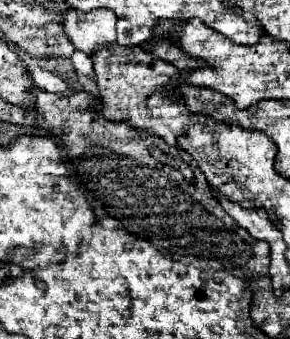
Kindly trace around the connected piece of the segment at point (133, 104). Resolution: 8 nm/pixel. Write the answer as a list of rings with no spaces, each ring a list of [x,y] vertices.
[[[112,43],[110,47],[96,49],[96,53],[92,55],[92,61],[94,61],[96,77],[98,77],[102,115],[106,115],[106,119],[110,119],[114,123],[124,121],[128,127],[138,129],[138,131],[150,131],[174,147],[178,147],[180,135],[182,133],[186,135],[188,125],[206,121],[204,115],[188,113],[184,105],[176,105],[176,103],[166,103],[160,107],[150,105],[152,83],[172,83],[172,77],[178,77],[178,71],[174,67],[170,67],[170,63],[144,51],[142,47],[138,47],[138,45],[122,47],[118,43]]]

